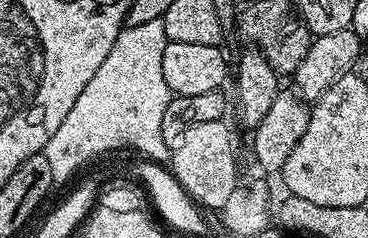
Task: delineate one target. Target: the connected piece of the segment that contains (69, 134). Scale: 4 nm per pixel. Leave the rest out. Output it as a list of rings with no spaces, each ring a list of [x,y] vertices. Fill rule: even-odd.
[[[162,18],[149,20],[149,24],[124,25],[113,48],[109,48],[109,56],[105,56],[105,64],[101,64],[93,80],[85,84],[85,92],[77,96],[77,104],[69,108],[69,116],[61,120],[61,128],[53,132],[49,144],[42,152],[49,160],[55,184],[67,182],[78,170],[82,171],[85,167],[84,158],[103,150],[103,147],[122,145],[126,151],[131,152],[139,146],[140,149],[147,150],[154,161],[162,164],[168,161],[169,147],[165,144],[165,136],[161,136],[161,120],[165,120],[165,108],[169,108],[173,97],[169,84],[165,84],[165,72],[161,72],[161,56],[165,56],[167,43]]]

